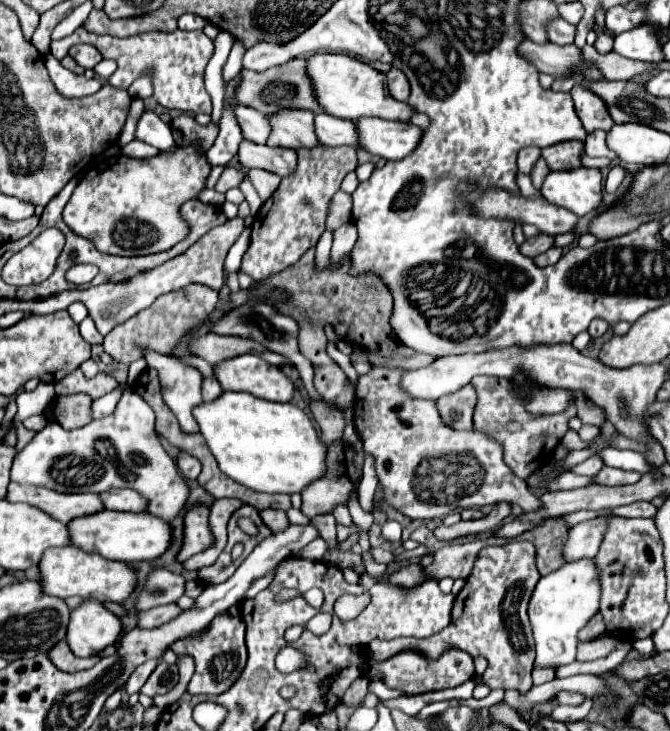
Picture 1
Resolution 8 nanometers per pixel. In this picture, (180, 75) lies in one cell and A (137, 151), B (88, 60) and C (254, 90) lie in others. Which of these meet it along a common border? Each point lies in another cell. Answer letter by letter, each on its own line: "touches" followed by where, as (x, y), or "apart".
A: apart
B: touches (88, 44)
C: apart

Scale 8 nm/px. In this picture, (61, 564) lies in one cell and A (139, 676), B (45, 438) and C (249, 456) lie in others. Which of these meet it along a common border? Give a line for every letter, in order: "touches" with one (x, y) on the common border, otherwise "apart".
A: apart
B: apart
C: apart

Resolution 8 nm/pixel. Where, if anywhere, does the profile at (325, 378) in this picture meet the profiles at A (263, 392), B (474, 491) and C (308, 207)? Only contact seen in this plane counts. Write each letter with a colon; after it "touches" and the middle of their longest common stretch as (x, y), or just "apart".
A: apart
B: touches (353, 399)
C: touches (288, 267)

